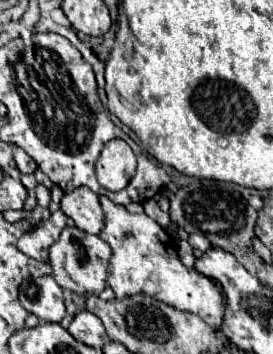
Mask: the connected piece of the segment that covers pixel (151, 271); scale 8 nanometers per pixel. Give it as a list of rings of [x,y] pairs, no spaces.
[[[101,195],[99,201],[105,211],[105,227],[99,237],[113,249],[113,257],[107,267],[107,285],[115,291],[115,297],[125,299],[131,295],[149,295],[179,311],[189,311],[201,317],[213,331],[219,331],[225,307],[217,283],[181,263],[175,243],[157,221],[145,213],[129,213],[123,205],[113,203],[105,195]]]

